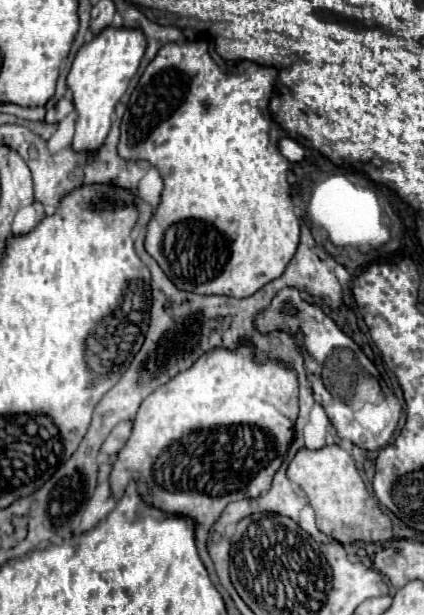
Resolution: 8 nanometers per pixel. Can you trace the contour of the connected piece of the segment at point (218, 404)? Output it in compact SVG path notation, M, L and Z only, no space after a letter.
M215 348L205 352L191 368L179 372L167 384L153 390L137 410L133 430L127 444L117 454L109 484L111 496L121 498L131 472L145 482L143 498L153 508L167 514L191 516L195 522L195 544L205 568L213 562L207 554L209 526L221 516L223 508L241 498L257 498L271 486L273 474L279 470L283 456L293 440L293 420L297 418L297 376L281 362L253 362L251 348L237 350Z

